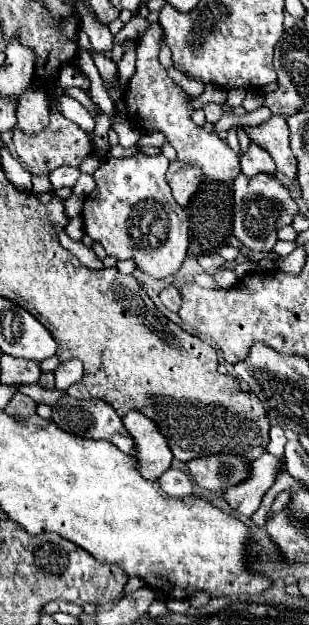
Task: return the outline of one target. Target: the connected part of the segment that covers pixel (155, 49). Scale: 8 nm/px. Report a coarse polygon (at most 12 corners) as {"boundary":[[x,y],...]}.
{"boundary":[[164,30],[138,38],[122,96],[146,132],[212,180],[240,174],[238,154],[192,122],[192,96],[158,62]]}

